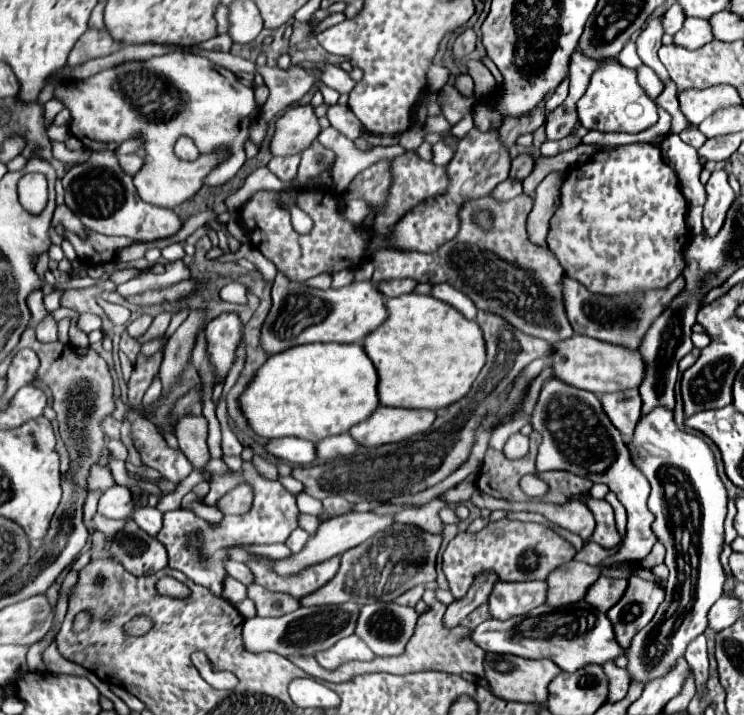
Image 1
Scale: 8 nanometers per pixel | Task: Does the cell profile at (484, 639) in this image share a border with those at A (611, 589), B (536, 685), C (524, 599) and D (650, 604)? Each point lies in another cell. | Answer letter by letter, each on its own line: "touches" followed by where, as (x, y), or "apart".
A: touches (592, 606)
B: touches (526, 657)
C: touches (516, 615)
D: touches (614, 632)

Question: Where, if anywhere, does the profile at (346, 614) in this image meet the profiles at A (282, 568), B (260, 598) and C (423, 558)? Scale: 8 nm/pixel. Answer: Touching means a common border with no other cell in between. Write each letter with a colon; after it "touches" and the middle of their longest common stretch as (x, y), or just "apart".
A: apart
B: touches (278, 615)
C: touches (332, 604)

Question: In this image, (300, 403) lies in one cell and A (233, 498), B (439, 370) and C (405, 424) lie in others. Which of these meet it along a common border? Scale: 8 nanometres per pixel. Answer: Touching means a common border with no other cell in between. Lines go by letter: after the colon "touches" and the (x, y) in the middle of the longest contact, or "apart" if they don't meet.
A: apart
B: touches (375, 371)
C: touches (364, 419)

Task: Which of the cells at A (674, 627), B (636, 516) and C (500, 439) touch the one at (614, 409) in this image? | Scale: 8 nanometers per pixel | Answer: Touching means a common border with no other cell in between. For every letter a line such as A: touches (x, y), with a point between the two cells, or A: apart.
A: touches (635, 426)
B: touches (610, 418)
C: apart

